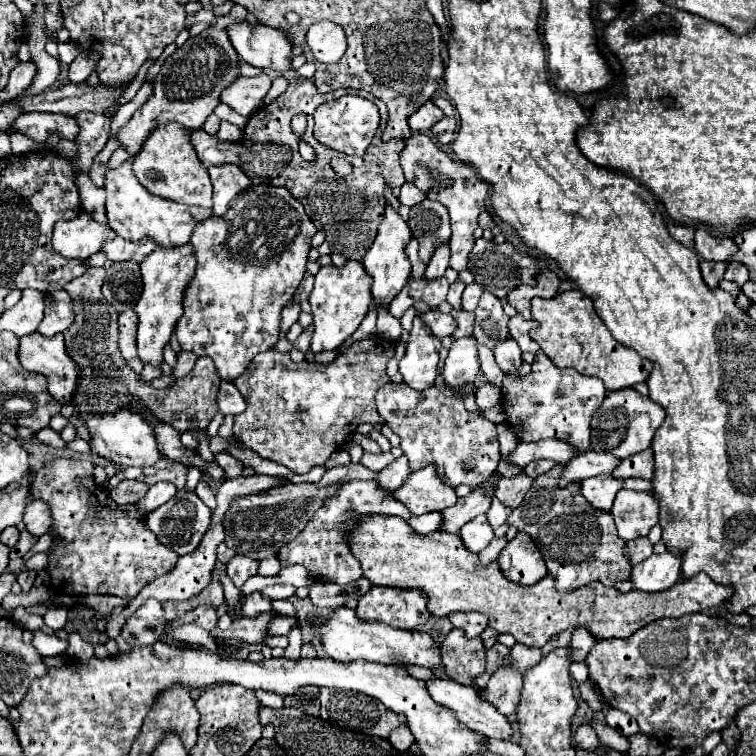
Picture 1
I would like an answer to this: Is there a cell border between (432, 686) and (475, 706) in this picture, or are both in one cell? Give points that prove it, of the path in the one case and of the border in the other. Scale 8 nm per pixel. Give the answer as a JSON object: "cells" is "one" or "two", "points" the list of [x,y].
{"cells":"one","points":[[454,691]]}

